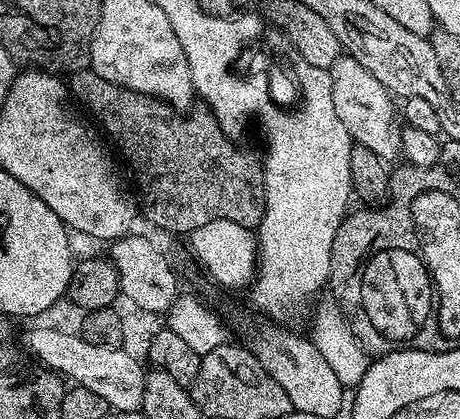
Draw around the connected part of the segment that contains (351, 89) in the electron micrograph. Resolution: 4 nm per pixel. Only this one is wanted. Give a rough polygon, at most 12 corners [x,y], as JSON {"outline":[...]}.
{"outline":[[357,60],[329,73],[354,145],[394,163],[403,148],[396,99]]}

